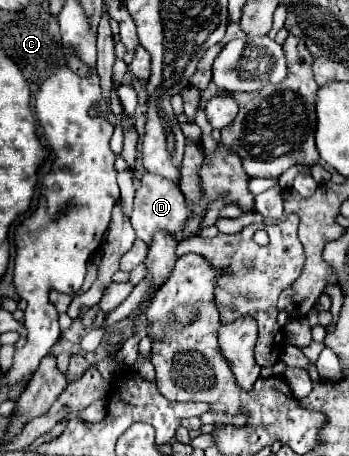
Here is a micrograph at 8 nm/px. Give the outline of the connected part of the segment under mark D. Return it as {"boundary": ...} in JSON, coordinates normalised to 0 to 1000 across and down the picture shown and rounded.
{"boundary":[[[410,382],[410,390],[393,404],[393,417],[387,417],[381,465],[375,465],[375,491],[381,491],[393,522],[404,522],[410,531],[427,535],[433,518],[450,504],[490,504],[496,513],[513,513],[524,504],[524,491],[536,487],[542,469],[547,465],[530,456],[524,425],[507,404],[496,404],[490,395],[479,395],[467,386],[450,386],[450,382]]]}

